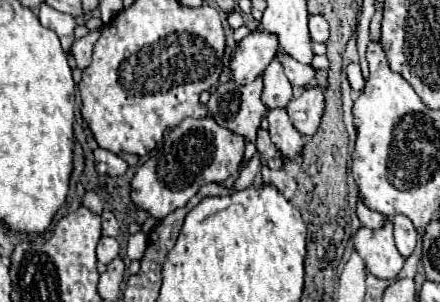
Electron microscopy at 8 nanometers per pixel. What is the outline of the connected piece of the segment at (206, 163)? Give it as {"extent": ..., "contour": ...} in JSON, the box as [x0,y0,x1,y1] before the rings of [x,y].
{"extent":[131,115,243,220],"contour":[[[211,115],[203,119],[187,117],[179,127],[167,133],[163,145],[163,155],[167,161],[157,161],[151,157],[137,169],[131,179],[131,201],[135,207],[161,220],[177,207],[185,207],[185,203],[205,183],[223,183],[231,175],[239,173],[243,149],[243,137],[219,127]]]}

